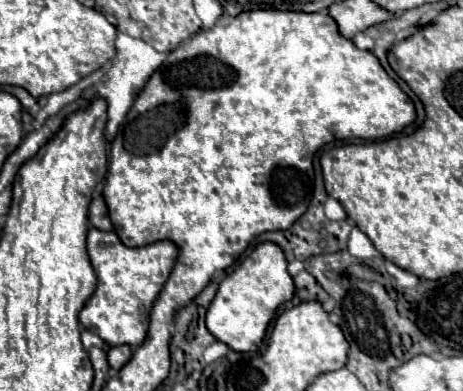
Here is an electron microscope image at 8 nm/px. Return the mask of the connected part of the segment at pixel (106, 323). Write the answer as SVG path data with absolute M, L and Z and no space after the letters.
M89 228L87 250L97 274L97 288L79 312L79 322L109 346L127 344L137 348L147 336L147 314L141 306L153 306L177 258L177 246L169 240L141 248L125 246L115 232Z

